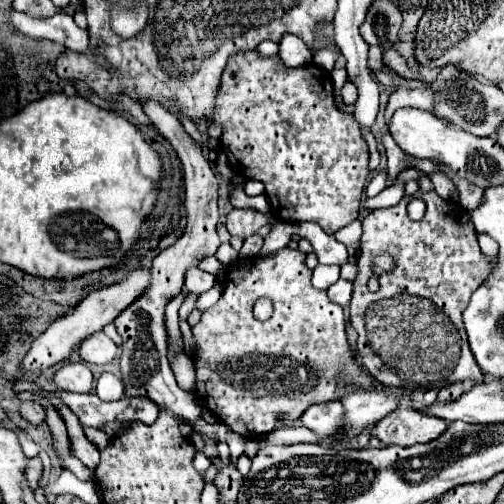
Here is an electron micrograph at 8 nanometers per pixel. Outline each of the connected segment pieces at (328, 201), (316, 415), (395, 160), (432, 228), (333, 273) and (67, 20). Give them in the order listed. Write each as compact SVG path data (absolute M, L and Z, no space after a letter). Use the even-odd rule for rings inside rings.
M253 51L233 53L223 69L213 123L223 123L225 127L221 147L233 173L265 183L265 195L277 221L313 221L325 233L333 235L359 217L361 193L369 175L369 149L355 117L337 109L329 71L313 63L291 69L279 55L261 57L253 55Z
M329 401L329 403L317 403L311 405L301 415L301 425L317 433L319 437L345 437L339 435L339 429L343 425L345 409L341 401Z
M385 133L381 137L383 145L385 145L385 151L387 151L387 187L391 187L399 175L399 171L403 169L403 161L411 159L409 155L405 155L399 145L393 141L393 137L389 133Z
M417 191L415 195L403 195L403 199L395 207L371 211L363 219L361 253L357 259L359 273L353 281L351 299L351 325L359 333L357 357L361 365L367 367L379 383L405 387L409 391L429 385L439 389L457 381L481 381L483 373L469 349L461 315L467 309L473 291L485 281L493 265L495 261L487 261L477 245L477 231L473 229L469 213L457 203L441 199L435 191ZM413 197L421 197L427 203L427 211L421 221L411 221L407 215L407 205ZM381 253L393 255L397 259L397 267L393 273L379 275L379 291L373 293L369 291L367 281L373 275L371 263Z
M317 265L313 269L313 287L317 289L329 289L337 279L339 279L337 265Z
M11 11L11 19L17 25L23 35L29 37L41 37L41 39L53 39L61 43L63 47L71 51L87 51L89 45L89 31L79 29L73 21L73 17L65 15L65 11L59 11L51 19L35 19L35 17L25 17L17 11Z

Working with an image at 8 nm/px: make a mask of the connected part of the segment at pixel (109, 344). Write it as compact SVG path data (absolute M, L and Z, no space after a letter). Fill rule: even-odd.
M103 331L89 335L79 345L79 355L83 357L83 361L93 363L93 365L107 365L107 363L111 363L115 353L117 353L117 345Z

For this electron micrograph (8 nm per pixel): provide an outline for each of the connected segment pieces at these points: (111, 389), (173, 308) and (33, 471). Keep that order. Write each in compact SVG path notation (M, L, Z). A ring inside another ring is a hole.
M101 373L95 383L95 395L101 401L119 401L125 395L125 389L121 379L117 379L113 373Z
M181 289L181 293L175 295L171 305L167 305L167 309L165 309L165 325L167 325L167 329L169 329L173 339L179 339L179 335L181 335L179 333L179 323L177 323L177 313L179 313L179 307L181 307L185 295L187 295L187 291Z
M39 457L29 459L27 467L25 467L25 479L33 491L37 489L37 481L39 481L42 471L43 465Z

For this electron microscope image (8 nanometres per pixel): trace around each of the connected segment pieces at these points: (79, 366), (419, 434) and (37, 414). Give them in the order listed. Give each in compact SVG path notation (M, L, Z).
M69 363L57 371L55 383L71 393L89 393L93 387L93 373L83 363Z
M403 397L401 405L371 429L371 435L381 439L385 445L409 447L437 439L447 427L447 421L437 421L437 417L425 417L417 413L411 399Z
M23 401L19 405L19 413L23 419L27 419L31 425L39 425L45 421L45 411L39 403L31 403L31 401Z

